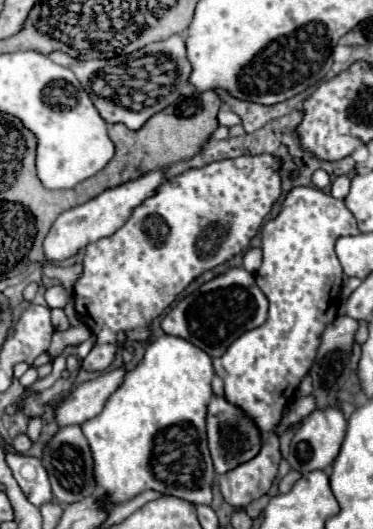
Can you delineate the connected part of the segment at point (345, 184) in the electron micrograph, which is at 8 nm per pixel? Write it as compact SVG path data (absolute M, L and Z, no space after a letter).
M341 175L341 177L337 177L337 179L331 183L331 195L333 195L335 199L345 199L347 193L349 193L349 189L351 189L351 179L349 179L347 175Z

